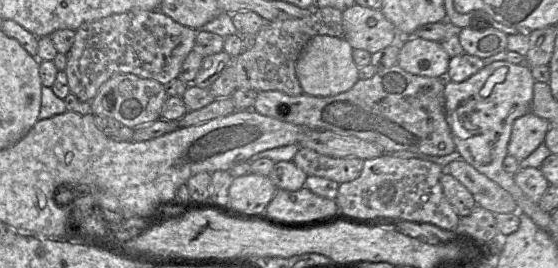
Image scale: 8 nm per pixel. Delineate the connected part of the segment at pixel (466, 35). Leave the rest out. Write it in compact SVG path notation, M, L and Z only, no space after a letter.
M494 27L485 30L462 28L459 31L459 40L465 53L482 59L507 50L507 37L507 34Z

